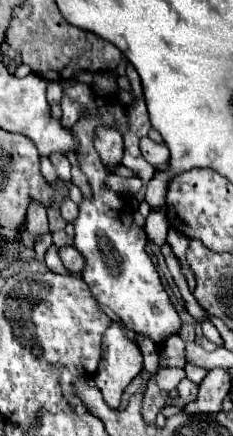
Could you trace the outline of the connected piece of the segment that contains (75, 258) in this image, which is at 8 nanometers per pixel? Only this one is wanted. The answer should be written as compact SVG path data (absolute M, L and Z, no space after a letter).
M62 247L60 259L62 259L64 267L70 271L82 271L86 267L86 259L82 259L82 253L78 253L78 249L74 249L74 247Z

